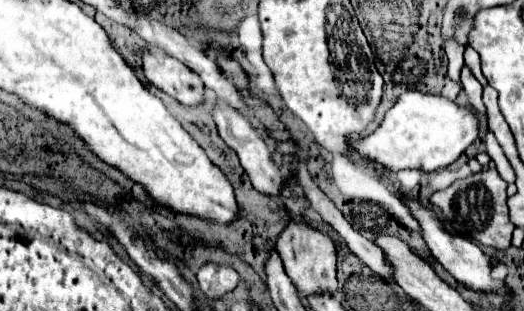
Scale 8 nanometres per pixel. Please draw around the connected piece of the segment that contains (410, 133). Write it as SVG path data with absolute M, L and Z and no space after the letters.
M408 91L400 95L396 105L386 113L382 125L368 137L350 141L352 149L362 157L376 161L376 173L422 169L426 173L444 169L454 163L478 137L478 119L470 107L458 107L440 95Z

